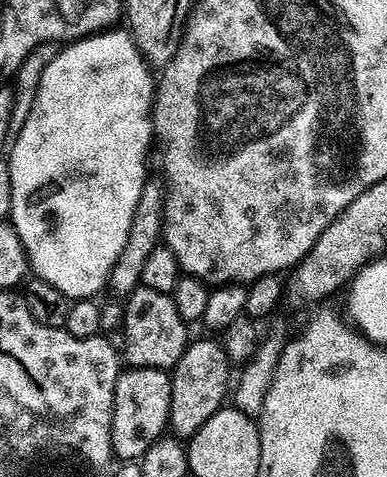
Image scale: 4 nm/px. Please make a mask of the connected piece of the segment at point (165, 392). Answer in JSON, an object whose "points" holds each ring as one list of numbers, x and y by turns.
{"points":[[164,366,122,370,115,381,111,421,113,454,121,461,140,461,151,445,166,434,171,409,171,375]]}

